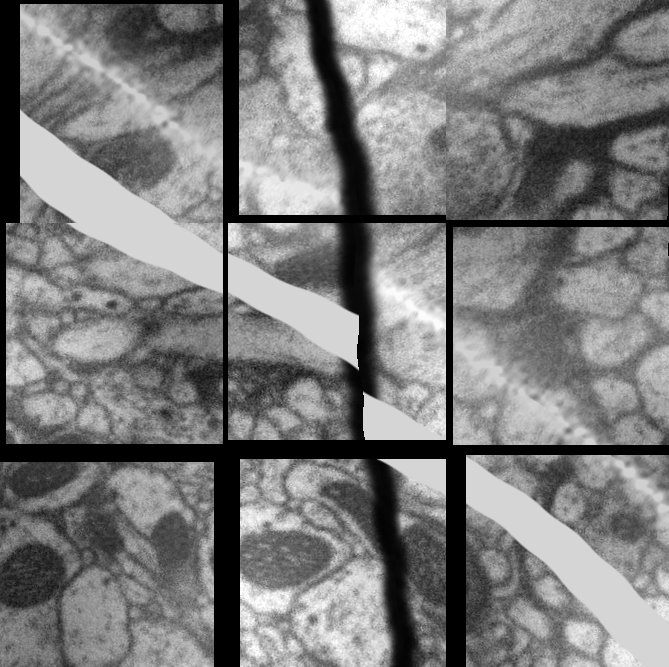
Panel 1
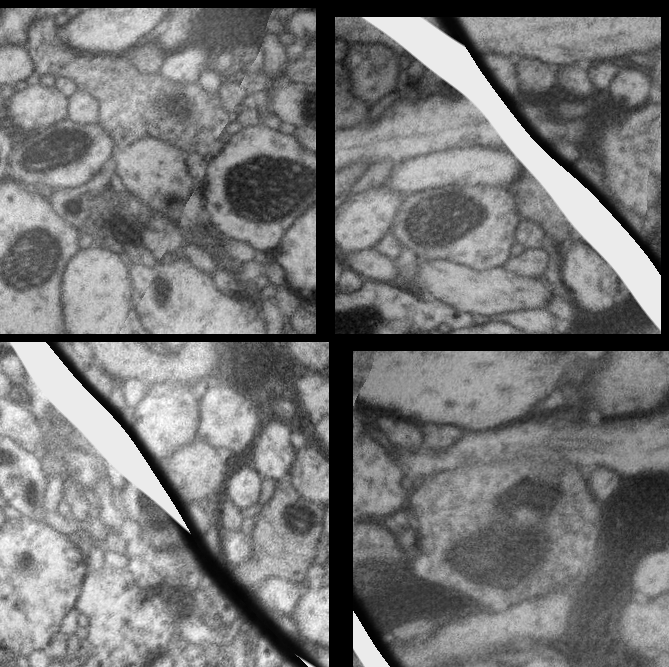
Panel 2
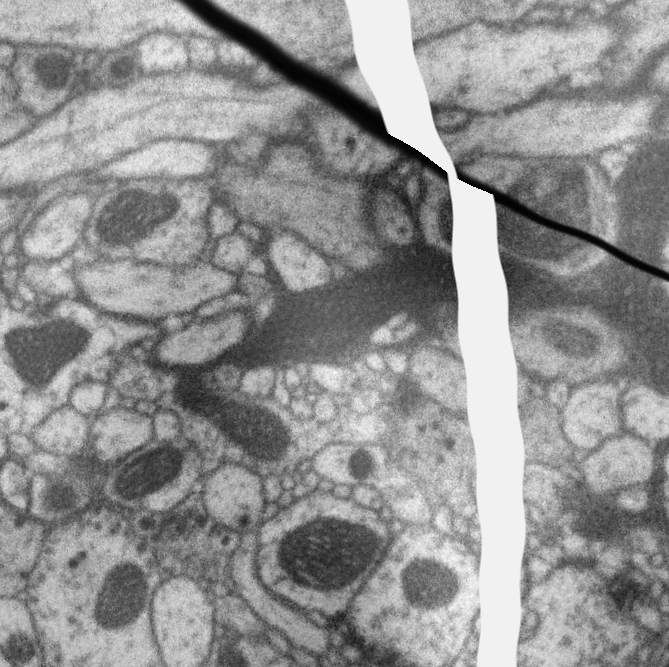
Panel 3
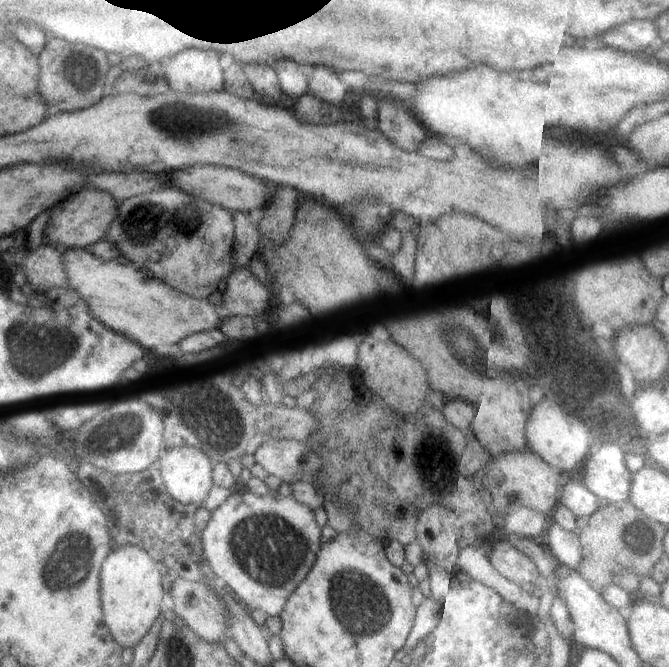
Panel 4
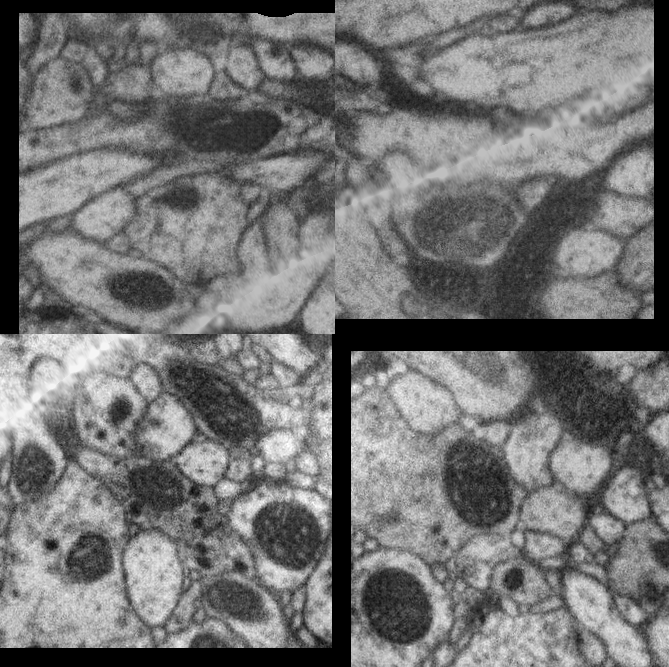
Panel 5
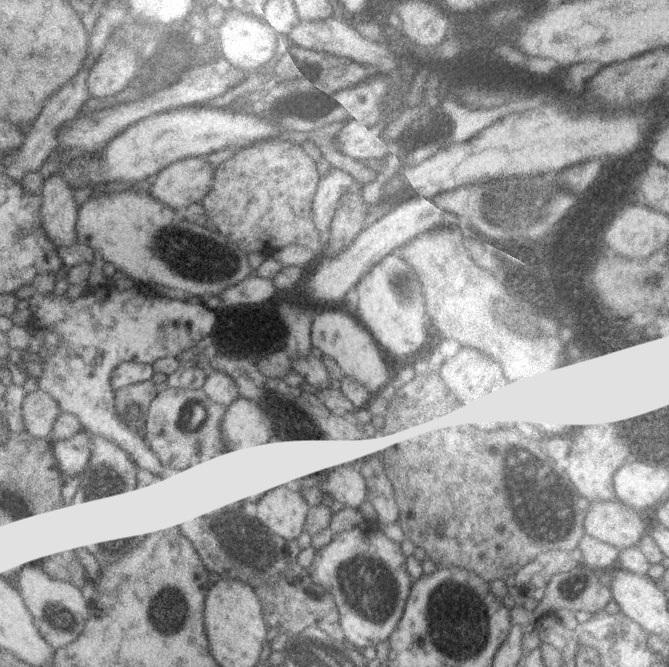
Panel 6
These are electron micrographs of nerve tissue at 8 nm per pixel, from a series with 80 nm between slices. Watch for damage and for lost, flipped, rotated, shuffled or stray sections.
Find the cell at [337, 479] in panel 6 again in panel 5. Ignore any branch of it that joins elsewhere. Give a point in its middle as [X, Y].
[280, 446]

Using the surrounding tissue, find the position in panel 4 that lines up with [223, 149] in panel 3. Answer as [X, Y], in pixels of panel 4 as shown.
[249, 188]

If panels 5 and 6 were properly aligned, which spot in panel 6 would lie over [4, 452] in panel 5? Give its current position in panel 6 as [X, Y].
[77, 466]

